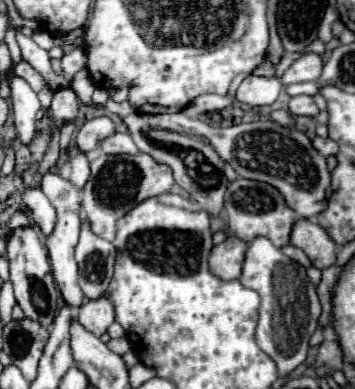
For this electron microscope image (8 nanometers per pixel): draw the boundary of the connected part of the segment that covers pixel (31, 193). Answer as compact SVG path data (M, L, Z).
M28 188L22 198L32 212L34 224L44 236L50 236L50 230L54 230L54 206L50 204L50 200L42 194L40 188Z

